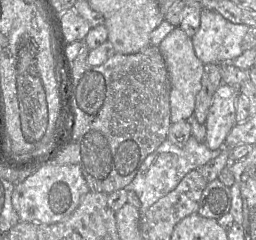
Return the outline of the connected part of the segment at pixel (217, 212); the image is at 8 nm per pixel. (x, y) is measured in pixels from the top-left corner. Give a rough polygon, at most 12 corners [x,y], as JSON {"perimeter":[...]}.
{"perimeter":[[220,180],[204,189],[197,214],[218,220],[229,213],[231,192]]}

